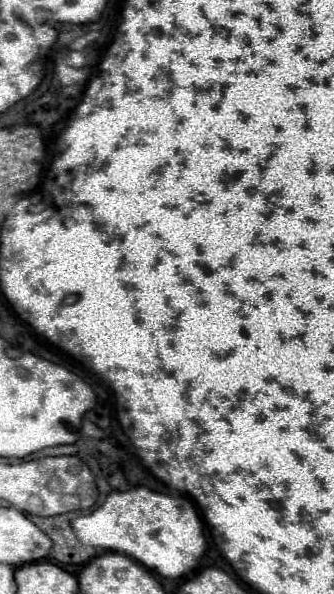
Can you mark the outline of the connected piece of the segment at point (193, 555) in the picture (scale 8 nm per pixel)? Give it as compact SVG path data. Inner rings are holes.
M146 487L132 491L112 491L104 505L88 515L72 519L72 529L80 543L124 553L162 577L182 577L192 571L206 549L202 519L190 497L170 497Z

